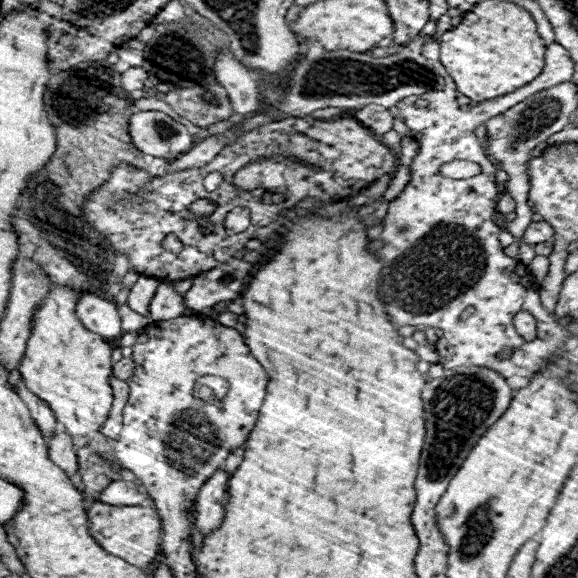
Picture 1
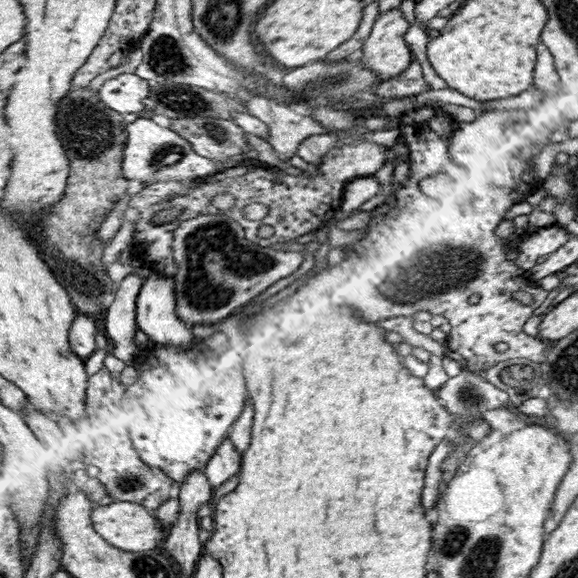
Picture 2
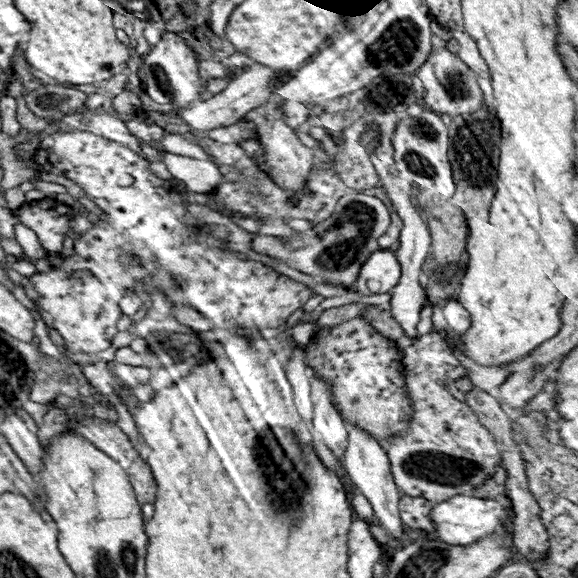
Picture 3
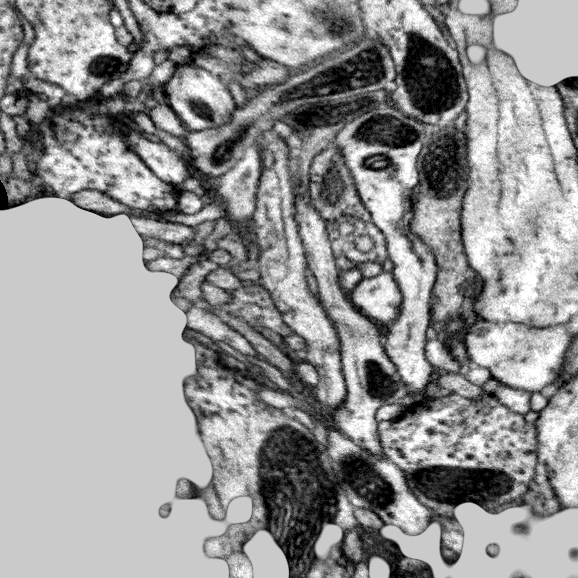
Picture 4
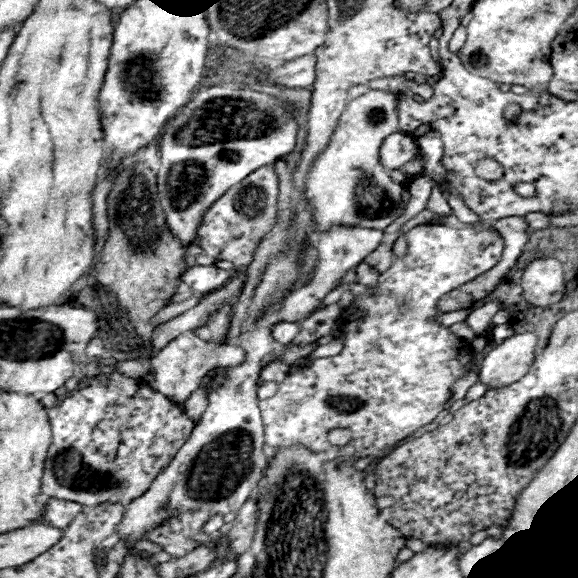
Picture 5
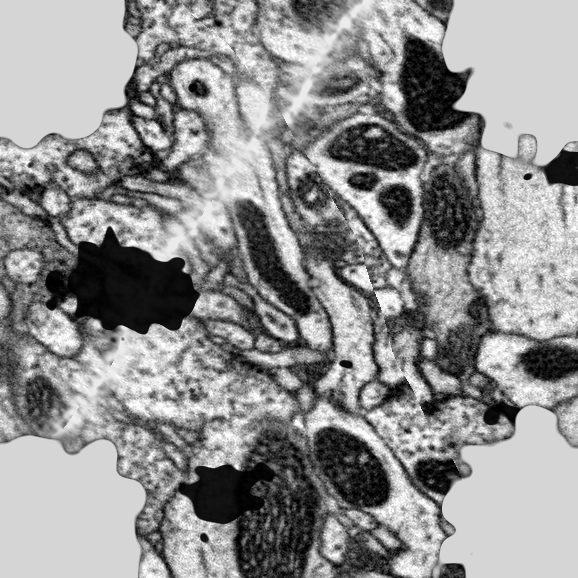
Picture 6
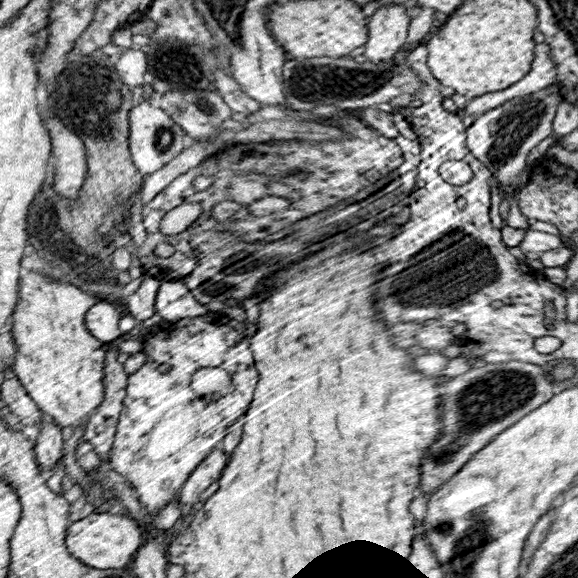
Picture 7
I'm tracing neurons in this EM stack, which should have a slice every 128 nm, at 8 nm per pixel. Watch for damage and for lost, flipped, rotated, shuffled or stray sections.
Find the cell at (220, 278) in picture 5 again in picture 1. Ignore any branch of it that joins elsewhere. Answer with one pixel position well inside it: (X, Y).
(168, 305)

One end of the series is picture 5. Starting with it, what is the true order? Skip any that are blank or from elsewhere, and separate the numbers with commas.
5, 6, 4, 3, 2, 7, 1

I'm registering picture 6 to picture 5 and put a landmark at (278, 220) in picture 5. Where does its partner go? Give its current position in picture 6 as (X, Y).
(285, 216)

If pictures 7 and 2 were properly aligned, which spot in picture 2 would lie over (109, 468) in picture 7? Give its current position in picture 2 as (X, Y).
(129, 461)

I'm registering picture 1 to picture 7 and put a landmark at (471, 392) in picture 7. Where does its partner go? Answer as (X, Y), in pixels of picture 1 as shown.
(445, 402)

